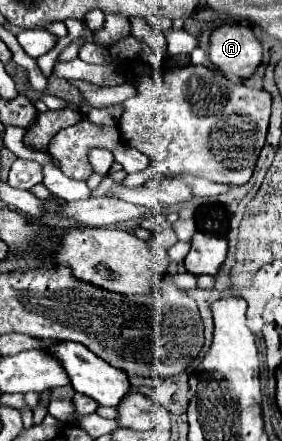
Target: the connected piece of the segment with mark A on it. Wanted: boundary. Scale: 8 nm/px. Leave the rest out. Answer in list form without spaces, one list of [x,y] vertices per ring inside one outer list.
[[[223,24],[223,26],[219,26],[219,28],[215,28],[211,32],[211,38],[209,38],[209,60],[225,76],[233,74],[233,76],[239,76],[239,78],[249,78],[253,74],[253,70],[259,66],[261,58],[263,58],[261,44],[253,36],[251,28],[247,28],[243,24]]]

